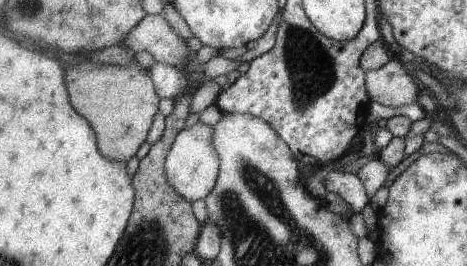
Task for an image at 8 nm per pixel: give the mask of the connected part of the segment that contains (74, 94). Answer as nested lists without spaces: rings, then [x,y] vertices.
[[[89,57],[81,63],[69,63],[67,67],[67,87],[71,101],[81,115],[87,116],[98,132],[102,155],[107,159],[129,161],[149,137],[150,127],[160,111],[160,96],[149,69],[141,64],[109,65],[95,63]]]

